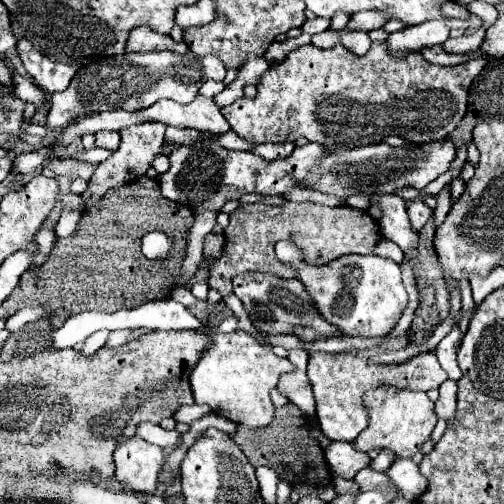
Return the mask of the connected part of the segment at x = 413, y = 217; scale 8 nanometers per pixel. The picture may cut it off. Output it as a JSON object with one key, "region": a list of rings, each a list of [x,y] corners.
{"region":[[[412,201],[408,205],[408,217],[410,217],[410,223],[412,223],[412,231],[418,233],[428,223],[432,213],[434,211],[424,201]]]}

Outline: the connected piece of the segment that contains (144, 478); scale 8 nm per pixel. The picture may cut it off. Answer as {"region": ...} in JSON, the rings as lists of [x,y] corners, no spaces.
{"region":[[[138,435],[122,441],[114,451],[116,479],[128,491],[152,493],[158,483],[158,471],[164,463],[164,453],[158,445],[152,445]]]}

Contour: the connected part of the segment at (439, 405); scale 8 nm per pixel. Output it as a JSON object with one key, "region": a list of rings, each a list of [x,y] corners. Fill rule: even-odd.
{"region":[[[446,381],[440,387],[440,399],[436,401],[436,417],[444,419],[448,423],[448,427],[454,421],[454,411],[456,411],[456,381]]]}

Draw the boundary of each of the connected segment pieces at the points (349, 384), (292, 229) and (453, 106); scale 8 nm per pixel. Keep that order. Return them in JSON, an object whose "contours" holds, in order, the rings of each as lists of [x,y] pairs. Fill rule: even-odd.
{"contours":[[[[310,353],[308,361],[308,379],[316,397],[316,415],[324,435],[332,441],[348,441],[352,443],[362,429],[368,425],[368,415],[362,405],[362,395],[368,389],[380,385],[394,385],[396,389],[414,389],[428,391],[438,389],[446,379],[446,371],[440,367],[436,353],[420,353],[408,359],[402,365],[374,365],[368,359],[356,357],[352,353]]],[[[258,201],[238,207],[234,213],[230,213],[230,225],[224,231],[224,237],[226,245],[210,267],[208,279],[208,285],[216,289],[222,297],[232,295],[232,279],[244,271],[262,271],[278,275],[282,279],[294,279],[296,271],[290,265],[278,261],[274,253],[274,245],[282,239],[288,239],[296,247],[300,247],[308,265],[320,267],[348,253],[372,253],[374,245],[380,241],[382,235],[376,221],[366,211],[358,211],[346,205],[326,207],[316,203],[290,201],[286,201],[284,205],[266,205]]],[[[372,43],[368,55],[358,57],[342,45],[332,49],[318,49],[314,45],[302,45],[288,53],[284,63],[272,65],[258,85],[258,97],[242,97],[228,107],[222,107],[222,115],[238,135],[252,139],[252,143],[284,143],[306,137],[324,147],[360,147],[380,143],[388,135],[398,135],[414,143],[428,143],[446,139],[468,107],[468,89],[474,77],[484,69],[486,59],[474,59],[456,67],[442,67],[428,63],[420,53],[412,53],[394,59],[388,53],[386,43]]]]}

